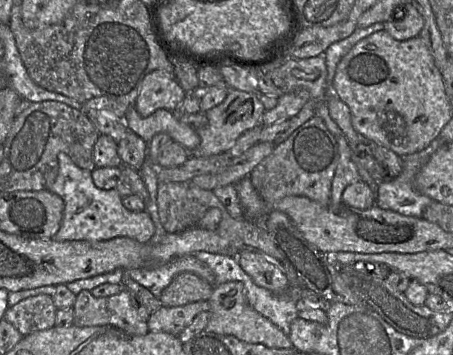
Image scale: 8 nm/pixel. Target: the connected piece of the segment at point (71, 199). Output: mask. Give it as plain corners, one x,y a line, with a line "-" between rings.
59,153
59,172
48,189
64,202
60,228
53,239
62,241
107,241
117,237
128,237
140,243
148,243
154,235
155,227
150,215
144,210
132,212
126,209
116,189
102,190
95,186
91,174
75,165
65,153

